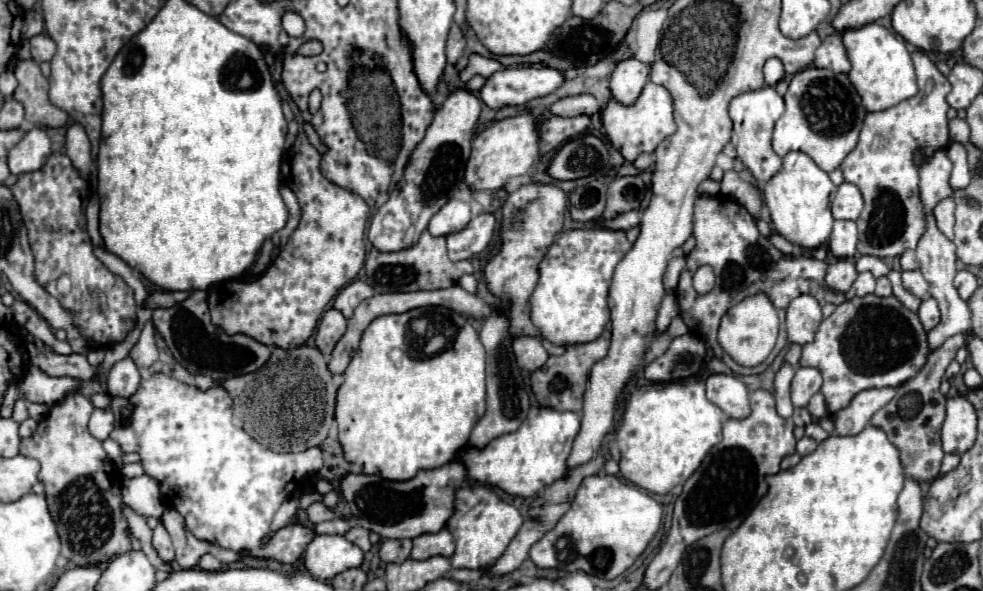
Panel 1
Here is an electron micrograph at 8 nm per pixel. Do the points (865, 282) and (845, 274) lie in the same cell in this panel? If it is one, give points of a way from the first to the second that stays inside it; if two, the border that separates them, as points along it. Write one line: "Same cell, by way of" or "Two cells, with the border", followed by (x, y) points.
Two cells, with the border (845, 293), (848, 292), (848, 290), (852, 287), (852, 284), (856, 281), (856, 278), (858, 277), (859, 273)

